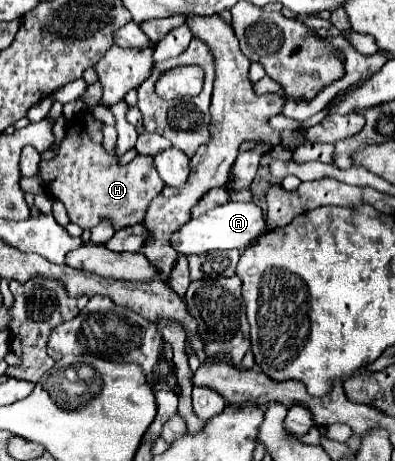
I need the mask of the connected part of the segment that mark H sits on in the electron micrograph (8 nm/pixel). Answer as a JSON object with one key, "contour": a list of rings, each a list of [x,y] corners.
{"contour":[[[84,112],[70,122],[59,155],[49,163],[41,161],[39,165],[47,191],[65,203],[71,223],[77,223],[81,229],[93,229],[93,225],[99,225],[101,221],[111,223],[115,231],[143,223],[149,203],[165,187],[153,165],[153,157],[137,154],[129,165],[121,165],[115,157],[107,155],[101,145],[101,121]]]}

